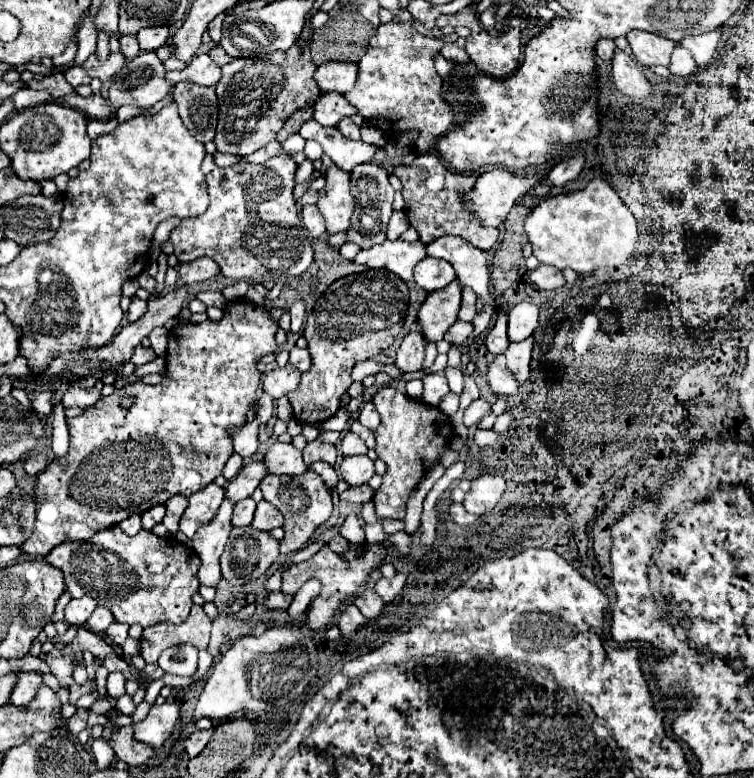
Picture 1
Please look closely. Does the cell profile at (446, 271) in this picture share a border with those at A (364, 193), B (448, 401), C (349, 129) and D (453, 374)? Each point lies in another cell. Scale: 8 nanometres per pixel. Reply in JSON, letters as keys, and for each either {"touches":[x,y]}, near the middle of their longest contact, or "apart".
{"A":"apart","B":"apart","C":"apart","D":"apart"}

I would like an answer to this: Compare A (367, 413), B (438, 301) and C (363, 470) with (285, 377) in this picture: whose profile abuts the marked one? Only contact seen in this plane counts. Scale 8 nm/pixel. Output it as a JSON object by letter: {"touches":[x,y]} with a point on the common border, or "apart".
{"A":"apart","B":"apart","C":"apart"}

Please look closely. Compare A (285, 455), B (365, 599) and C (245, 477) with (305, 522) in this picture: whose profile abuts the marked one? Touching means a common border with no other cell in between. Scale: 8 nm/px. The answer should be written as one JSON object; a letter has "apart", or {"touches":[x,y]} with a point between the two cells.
{"A":{"touches":[286,474]},"B":"apart","C":{"touches":[262,478]}}

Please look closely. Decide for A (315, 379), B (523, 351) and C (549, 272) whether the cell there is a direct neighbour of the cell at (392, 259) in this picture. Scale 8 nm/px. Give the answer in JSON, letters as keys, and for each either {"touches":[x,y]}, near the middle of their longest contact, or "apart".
{"A":{"touches":[390,271]},"B":"apart","C":"apart"}

